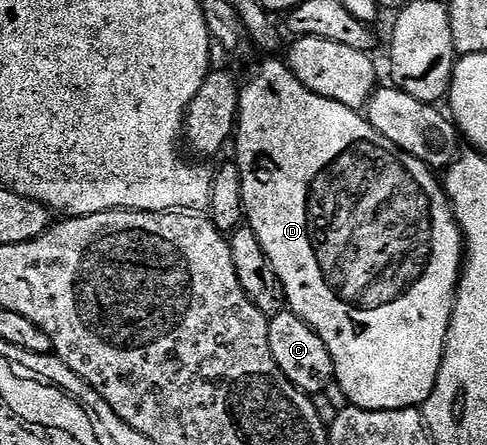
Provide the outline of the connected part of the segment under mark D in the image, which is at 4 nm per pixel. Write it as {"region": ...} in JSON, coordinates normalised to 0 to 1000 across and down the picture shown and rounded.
{"region":[[[569,128],[546,133],[552,135],[530,155],[520,180],[495,196],[495,247],[483,297],[483,364],[499,407],[507,506],[520,517],[524,533],[532,533],[540,569],[548,569],[581,640],[591,697],[630,721],[630,730],[639,730],[639,739],[647,739],[647,748],[663,757],[663,775],[671,775],[684,804],[690,867],[700,867],[702,883],[717,894],[710,899],[723,912],[756,924],[862,917],[885,892],[893,856],[901,847],[930,688],[938,674],[938,638],[947,634],[951,575],[957,571],[947,508],[938,503],[922,440],[914,436],[899,396],[897,402],[889,396],[895,391],[875,366],[844,353],[844,344],[828,344],[819,326],[803,326],[803,317],[795,317],[786,299],[770,292],[741,249],[723,249],[713,245],[713,236],[696,236],[688,227],[671,227],[671,218],[639,209],[639,200],[630,200],[606,175],[591,139],[577,135],[575,142]]]}

